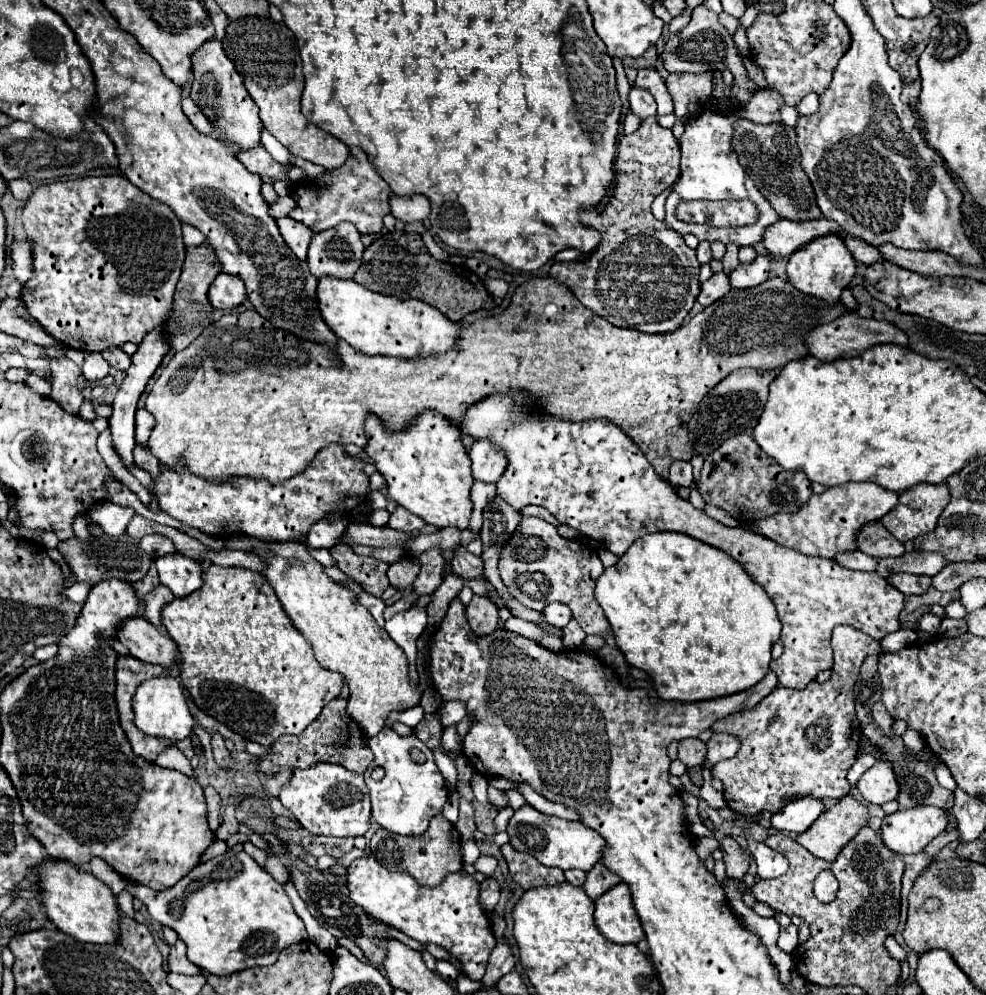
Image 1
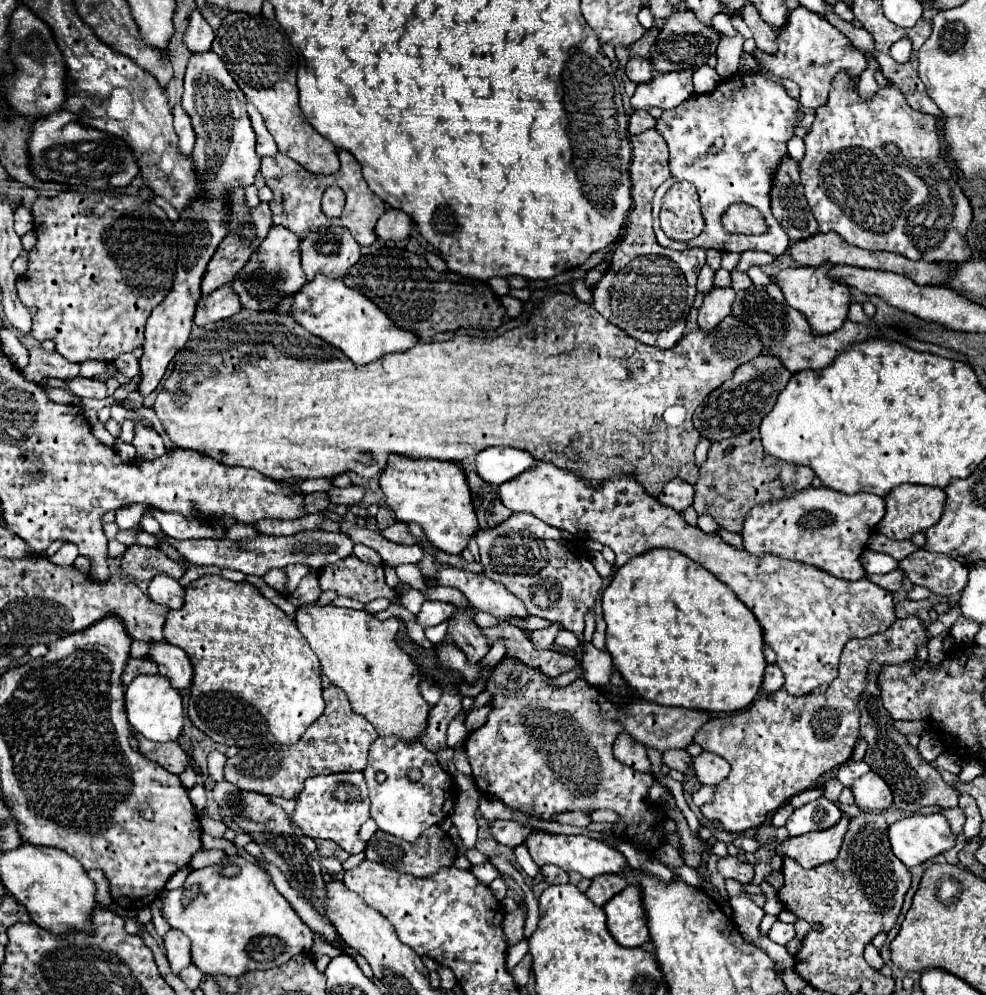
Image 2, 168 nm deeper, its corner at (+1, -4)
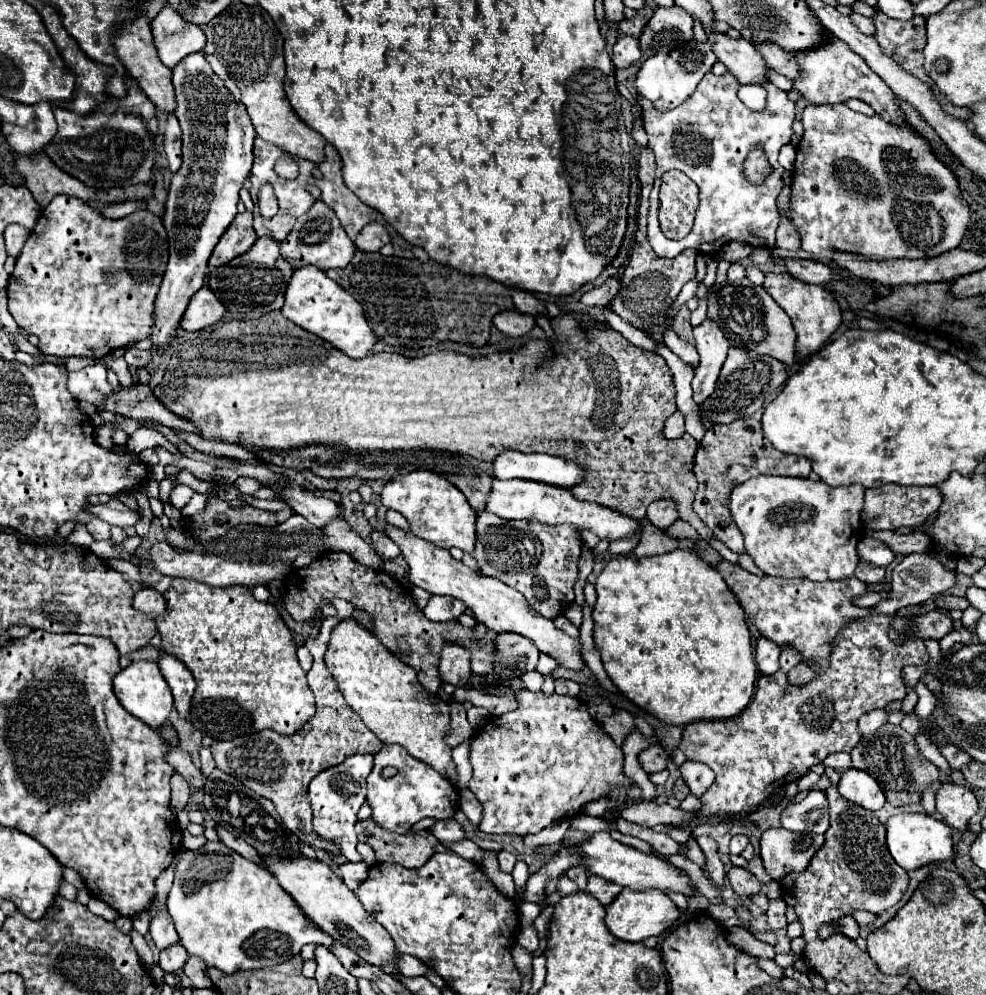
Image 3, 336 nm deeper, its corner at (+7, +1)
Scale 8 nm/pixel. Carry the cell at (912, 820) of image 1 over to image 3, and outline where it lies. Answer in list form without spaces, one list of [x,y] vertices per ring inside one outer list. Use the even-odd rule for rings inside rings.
[[[900,813],[900,815],[894,815],[886,823],[886,831],[888,831],[890,855],[906,871],[914,871],[914,869],[920,869],[920,867],[930,865],[930,863],[950,861],[954,857],[952,829],[946,823],[934,819],[932,815],[926,815],[926,813]]]

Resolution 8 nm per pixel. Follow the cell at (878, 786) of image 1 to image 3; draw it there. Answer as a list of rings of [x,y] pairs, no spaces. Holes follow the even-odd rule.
[[[846,769],[840,775],[838,791],[844,799],[852,801],[858,807],[878,811],[886,803],[886,797],[880,789],[880,785],[864,771],[860,769]]]

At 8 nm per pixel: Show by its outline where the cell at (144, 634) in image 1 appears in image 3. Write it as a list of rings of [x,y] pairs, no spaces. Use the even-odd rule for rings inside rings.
[[[162,653],[158,665],[160,665],[160,671],[162,671],[164,679],[168,681],[170,689],[172,689],[176,711],[180,713],[180,717],[186,717],[188,711],[190,711],[194,689],[196,689],[194,677],[190,675],[190,671],[176,657],[170,657],[166,653]]]

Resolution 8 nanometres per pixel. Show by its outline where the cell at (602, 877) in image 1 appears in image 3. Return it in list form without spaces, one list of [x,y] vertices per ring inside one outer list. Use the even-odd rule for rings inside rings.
[[[590,875],[588,877],[588,887],[586,887],[588,893],[592,893],[602,905],[610,905],[622,891],[622,887],[618,887],[616,883],[610,883],[598,875]]]

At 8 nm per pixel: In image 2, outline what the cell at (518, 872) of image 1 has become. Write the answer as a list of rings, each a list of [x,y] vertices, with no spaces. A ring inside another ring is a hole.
[[[552,864],[542,866],[542,876],[544,876],[544,882],[548,882],[548,884],[568,882],[568,874],[566,874],[562,868],[556,868],[556,866],[552,866]]]

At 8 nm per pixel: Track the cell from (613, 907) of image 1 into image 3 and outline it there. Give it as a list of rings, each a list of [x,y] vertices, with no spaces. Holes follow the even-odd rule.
[[[624,889],[606,907],[606,925],[612,931],[612,935],[622,941],[642,941],[652,935],[658,937],[658,935],[670,931],[676,925],[678,917],[680,917],[678,907],[672,903],[672,899],[666,893],[662,893],[658,889],[650,889],[650,891]]]

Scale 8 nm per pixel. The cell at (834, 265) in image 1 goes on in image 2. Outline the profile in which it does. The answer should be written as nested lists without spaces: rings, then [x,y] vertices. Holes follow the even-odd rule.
[[[822,264],[820,268],[812,268],[812,266],[786,268],[786,270],[776,274],[776,284],[784,292],[788,306],[800,310],[808,318],[808,322],[816,334],[824,334],[824,332],[828,334],[828,332],[838,330],[840,324],[846,320],[848,306],[850,306],[848,286],[840,284],[838,280],[832,280],[830,268],[834,268],[834,266]]]

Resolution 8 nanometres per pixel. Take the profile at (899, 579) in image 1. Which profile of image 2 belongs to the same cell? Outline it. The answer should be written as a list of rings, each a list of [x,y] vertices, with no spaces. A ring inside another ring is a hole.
[[[896,568],[896,570],[888,572],[888,574],[872,574],[872,576],[868,576],[868,580],[874,582],[874,584],[878,584],[878,586],[882,586],[888,592],[898,592],[902,588],[904,574],[902,574],[902,570]]]

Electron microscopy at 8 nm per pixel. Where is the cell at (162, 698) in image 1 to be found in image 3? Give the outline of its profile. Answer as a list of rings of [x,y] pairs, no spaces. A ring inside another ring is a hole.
[[[136,661],[136,663],[130,663],[126,669],[122,669],[114,677],[112,687],[114,687],[114,695],[118,697],[118,701],[122,703],[122,707],[128,713],[132,713],[138,719],[142,719],[152,729],[160,727],[168,719],[168,715],[170,715],[170,711],[174,707],[172,691],[168,687],[166,679],[162,677],[156,661]]]

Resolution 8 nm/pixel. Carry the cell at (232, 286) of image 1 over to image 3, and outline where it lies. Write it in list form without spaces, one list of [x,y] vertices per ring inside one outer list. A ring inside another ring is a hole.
[[[202,287],[200,291],[196,291],[192,295],[188,309],[182,315],[180,327],[184,331],[200,331],[200,329],[206,329],[206,327],[218,323],[224,313],[226,313],[226,309],[222,303],[218,303],[216,295],[208,287]]]

